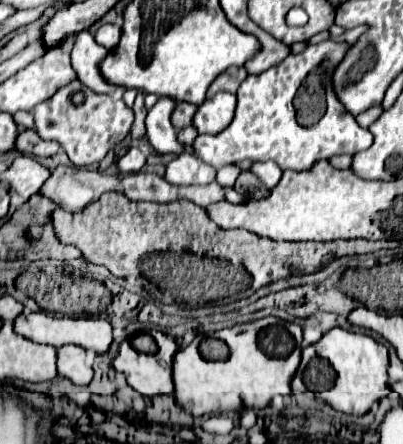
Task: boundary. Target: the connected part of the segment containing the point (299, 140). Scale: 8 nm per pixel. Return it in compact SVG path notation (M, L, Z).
M323 41L317 45L309 45L305 51L297 55L289 55L279 65L267 69L259 75L249 75L237 91L237 111L231 125L219 135L197 135L193 141L193 151L199 159L221 169L229 163L239 161L269 161L273 159L281 169L309 169L319 159L329 159L339 153L359 153L373 143L373 135L369 129L357 125L355 117L337 101L335 91L327 103L325 115L311 127L301 127L295 117L293 97L307 77L307 73L317 67L325 57L331 61L341 61L347 53L345 43Z

